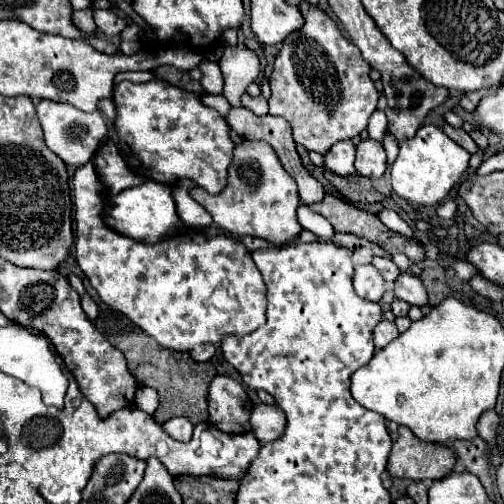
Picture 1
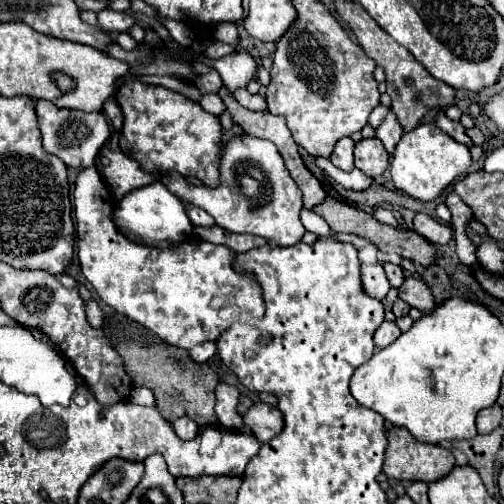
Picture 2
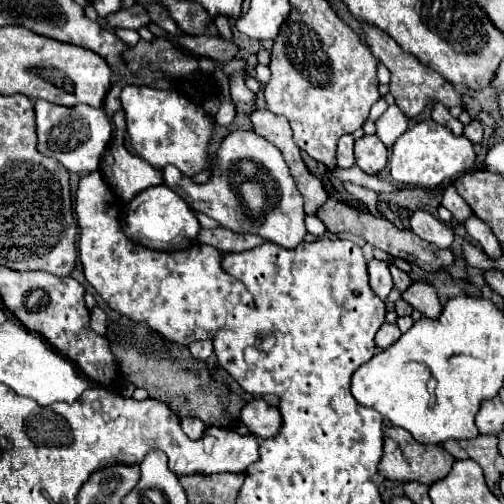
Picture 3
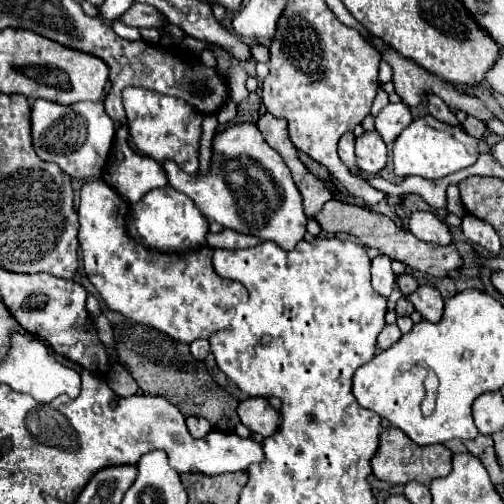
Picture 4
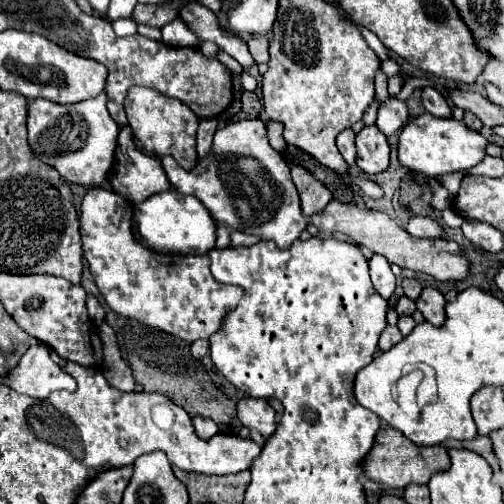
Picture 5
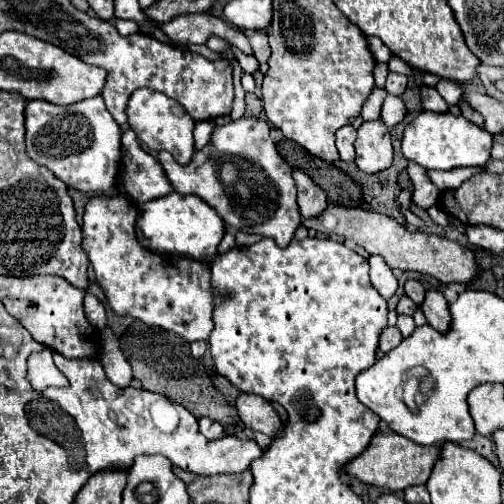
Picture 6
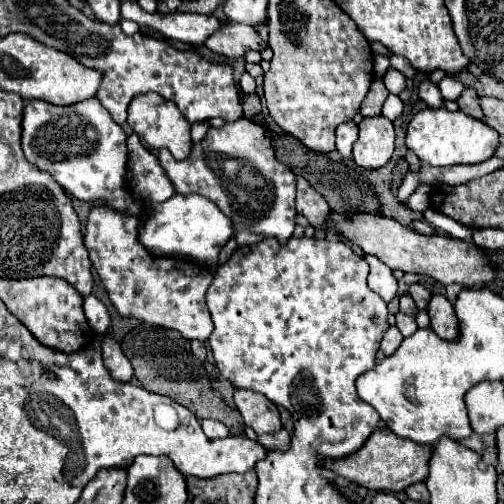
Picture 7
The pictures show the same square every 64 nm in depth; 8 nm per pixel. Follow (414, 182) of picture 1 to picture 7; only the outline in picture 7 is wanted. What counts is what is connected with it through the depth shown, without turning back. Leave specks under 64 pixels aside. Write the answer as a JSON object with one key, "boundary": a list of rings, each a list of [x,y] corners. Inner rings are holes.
{"boundary":[[[424,108],[408,122],[406,148],[430,166],[480,164],[494,156],[498,148],[498,132],[472,116],[466,116],[460,110],[448,112],[446,108],[440,108],[440,110]]]}

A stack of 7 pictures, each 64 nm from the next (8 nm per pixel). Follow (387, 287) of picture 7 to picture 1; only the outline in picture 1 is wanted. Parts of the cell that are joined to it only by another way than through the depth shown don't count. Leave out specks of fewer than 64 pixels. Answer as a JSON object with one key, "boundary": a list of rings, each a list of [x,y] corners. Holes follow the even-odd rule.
{"boundary":[[[370,264],[356,266],[352,282],[354,282],[356,294],[370,302],[378,302],[384,294],[384,278]]]}

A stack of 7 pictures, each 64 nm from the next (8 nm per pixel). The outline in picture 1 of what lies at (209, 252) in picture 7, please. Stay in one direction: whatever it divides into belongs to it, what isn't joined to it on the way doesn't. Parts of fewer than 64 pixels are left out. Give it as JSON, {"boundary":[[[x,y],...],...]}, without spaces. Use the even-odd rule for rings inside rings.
{"boundary":[[[148,180],[140,186],[126,188],[118,196],[114,196],[114,204],[106,204],[102,212],[102,220],[114,232],[120,232],[140,242],[160,242],[164,238],[170,238],[176,232],[176,228],[180,228],[180,218],[176,214],[170,186],[158,184],[154,180]]]}

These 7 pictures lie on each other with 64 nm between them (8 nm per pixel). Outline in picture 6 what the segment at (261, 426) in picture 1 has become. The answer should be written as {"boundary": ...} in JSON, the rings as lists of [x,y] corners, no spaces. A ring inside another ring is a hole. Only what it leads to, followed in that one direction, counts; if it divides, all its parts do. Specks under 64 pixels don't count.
{"boundary":[[[240,394],[236,400],[236,410],[238,410],[238,416],[244,422],[244,426],[248,426],[252,430],[264,432],[268,436],[276,436],[278,430],[282,428],[282,420],[278,418],[278,414],[270,406],[270,402],[266,402],[260,396]]]}

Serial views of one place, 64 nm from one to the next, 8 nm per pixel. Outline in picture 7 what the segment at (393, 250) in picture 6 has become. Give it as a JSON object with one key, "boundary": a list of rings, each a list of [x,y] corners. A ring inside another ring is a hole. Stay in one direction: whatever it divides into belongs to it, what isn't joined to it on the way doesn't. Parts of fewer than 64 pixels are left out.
{"boundary":[[[330,212],[330,232],[342,234],[348,242],[360,246],[366,254],[372,254],[380,258],[388,268],[402,270],[402,272],[414,272],[414,274],[426,274],[434,280],[448,284],[462,284],[462,286],[474,286],[474,284],[486,284],[494,280],[494,270],[490,262],[486,260],[484,252],[476,248],[470,240],[456,240],[448,236],[424,236],[408,226],[402,226],[400,222],[380,216],[380,214],[366,214],[358,212],[350,218],[344,218],[338,212]]]}

